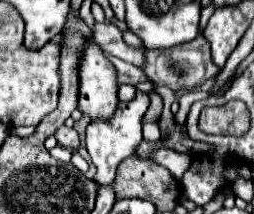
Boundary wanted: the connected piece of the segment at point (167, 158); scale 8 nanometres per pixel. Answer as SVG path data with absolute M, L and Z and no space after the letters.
M159 152L159 156L155 156L155 162L165 166L177 178L177 182L181 182L181 176L191 164L191 156L183 156L181 152Z

